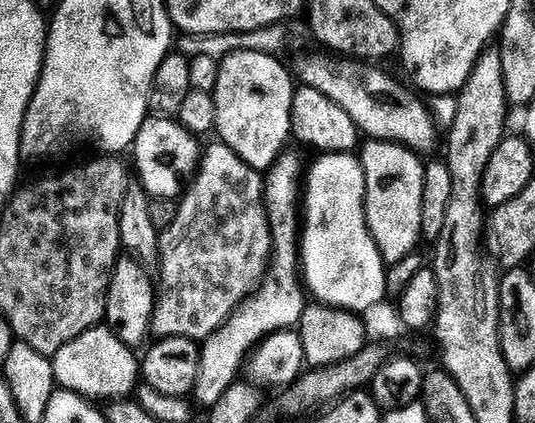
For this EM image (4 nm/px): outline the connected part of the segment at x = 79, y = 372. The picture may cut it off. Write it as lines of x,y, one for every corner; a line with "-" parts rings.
103,323
85,331
85,335
77,335
73,343
65,343
65,347
61,347
61,351
51,358
51,366
58,388
67,389
78,397
86,397
92,403
110,403
130,398
141,384
140,358

